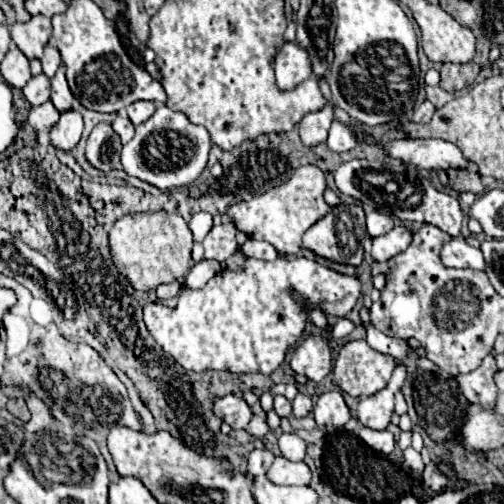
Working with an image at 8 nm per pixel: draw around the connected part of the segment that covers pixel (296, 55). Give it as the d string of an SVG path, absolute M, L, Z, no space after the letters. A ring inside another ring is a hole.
M286 42L276 56L276 84L282 90L298 86L312 76L310 66L312 62L306 48L302 48L298 42Z

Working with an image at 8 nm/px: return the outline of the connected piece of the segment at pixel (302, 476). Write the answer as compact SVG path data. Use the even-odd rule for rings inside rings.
M276 456L272 468L268 470L268 478L276 484L292 484L292 486L308 486L310 468L304 462L292 462L284 456Z

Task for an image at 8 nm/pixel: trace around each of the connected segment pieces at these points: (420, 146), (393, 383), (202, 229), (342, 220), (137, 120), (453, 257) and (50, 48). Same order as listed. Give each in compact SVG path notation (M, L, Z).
M402 138L394 140L386 146L386 152L392 158L398 158L406 164L412 164L422 170L450 170L450 168L468 168L474 170L472 162L468 162L460 148L446 140L412 140Z
M404 365L396 366L390 382L380 392L366 396L358 404L358 422L372 430L386 430L390 424L390 416L394 412L394 397L406 380L407 372Z
M196 212L196 214L192 214L188 226L190 226L192 234L194 234L194 240L202 242L206 238L206 234L212 230L212 214Z
M338 204L338 206L330 208L330 212L324 218L320 218L314 226L310 226L306 230L302 246L312 250L314 254L330 258L334 262L358 266L362 262L362 256L364 256L364 248L362 248L362 240L364 238L366 238L366 224L364 224L364 210L362 210L362 206Z
M134 102L132 106L128 106L128 116L132 124L142 124L154 114L154 110L156 110L154 102Z
M452 238L440 250L440 262L448 268L472 268L484 270L484 256L480 248L470 246L464 238Z
M46 44L44 48L44 56L42 56L42 70L48 78L52 78L52 74L58 70L58 66L62 64L62 58L60 58L60 52L54 44Z

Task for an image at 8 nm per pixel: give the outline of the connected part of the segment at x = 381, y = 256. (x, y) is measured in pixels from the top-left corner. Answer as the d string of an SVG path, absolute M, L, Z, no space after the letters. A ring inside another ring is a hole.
M396 226L388 234L372 238L372 252L370 254L376 262L388 262L390 258L404 252L410 246L412 236L414 236L414 232L408 226Z

